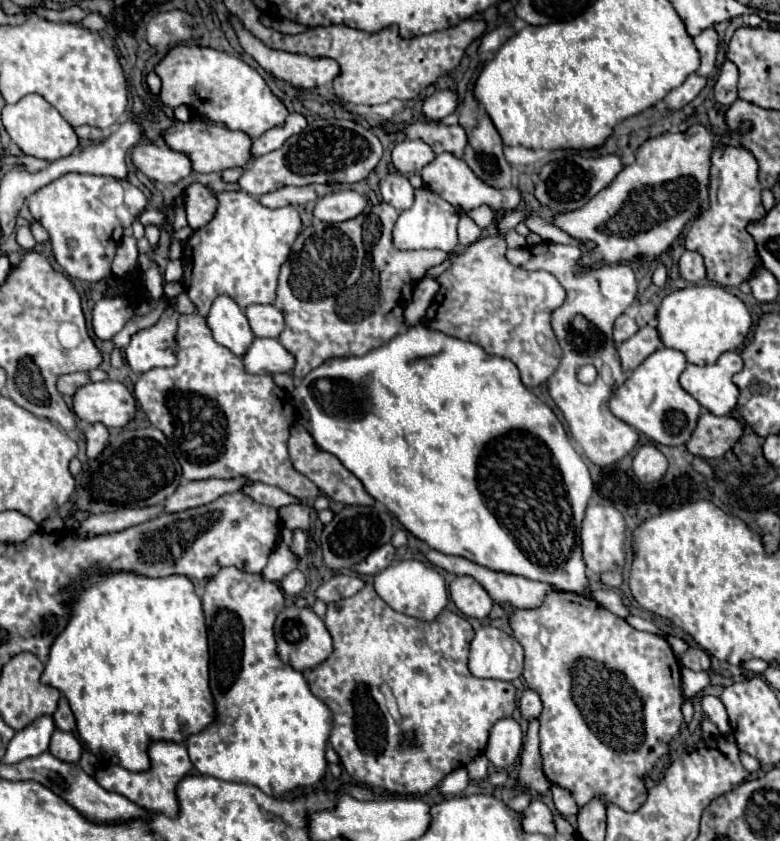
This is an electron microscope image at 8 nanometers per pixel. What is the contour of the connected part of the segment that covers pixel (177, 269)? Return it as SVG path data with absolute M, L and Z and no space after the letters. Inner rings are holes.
M170 260L168 268L164 272L164 278L166 278L166 282L172 282L172 280L180 282L182 280L182 262L180 260Z

